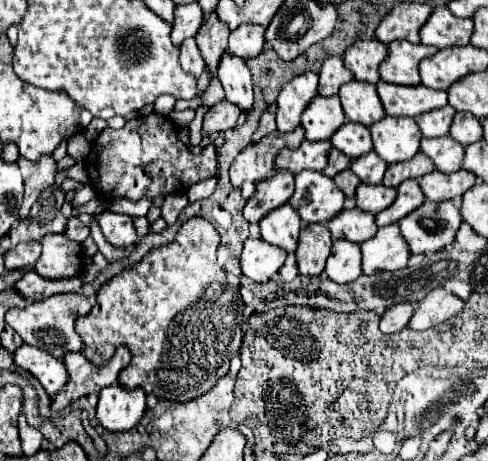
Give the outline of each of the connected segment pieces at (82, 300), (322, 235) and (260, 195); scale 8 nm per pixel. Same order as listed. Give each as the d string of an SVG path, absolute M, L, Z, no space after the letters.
M54 294L42 302L32 302L26 308L10 308L6 312L6 324L14 328L16 334L30 346L46 350L54 358L62 358L66 352L80 352L82 338L74 330L74 320L80 314L86 314L92 308L92 302L84 294Z
M308 224L300 232L298 248L294 252L300 274L320 276L330 256L330 246L332 246L332 238L328 228L324 228L322 224Z
M276 170L274 176L256 184L256 194L244 206L248 222L260 222L270 210L286 204L294 194L294 174L290 170Z

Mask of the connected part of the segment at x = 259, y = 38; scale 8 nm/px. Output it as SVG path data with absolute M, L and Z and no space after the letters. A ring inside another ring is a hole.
M242 24L236 30L230 32L230 46L228 50L232 54L238 54L240 58L248 60L258 56L264 50L266 38L264 38L266 28L264 26L254 26L254 24Z

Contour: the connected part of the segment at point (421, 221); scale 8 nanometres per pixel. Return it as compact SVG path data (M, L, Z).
M426 200L422 208L404 216L400 222L404 240L412 254L426 254L442 250L450 244L462 224L462 214L452 200L430 202Z

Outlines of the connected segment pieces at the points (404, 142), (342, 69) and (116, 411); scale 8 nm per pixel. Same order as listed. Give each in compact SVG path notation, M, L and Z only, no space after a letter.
M384 116L380 122L370 126L374 150L388 164L404 162L420 150L420 130L414 118Z
M330 56L330 58L326 58L326 62L322 64L322 70L320 70L318 94L334 96L334 94L338 94L338 88L350 80L354 80L354 74L350 74L350 70L344 66L342 58Z
M122 384L106 386L96 406L98 422L110 432L124 432L138 424L146 410L146 392L142 388L128 390Z

